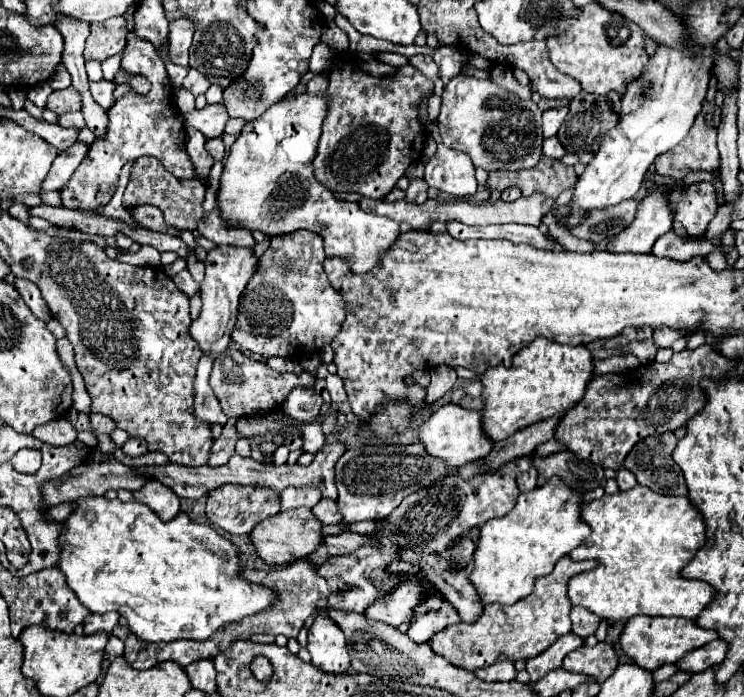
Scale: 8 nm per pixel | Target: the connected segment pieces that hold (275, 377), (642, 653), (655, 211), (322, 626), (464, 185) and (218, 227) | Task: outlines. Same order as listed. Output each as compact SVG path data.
M228 347L222 357L214 359L214 367L210 373L210 387L214 389L214 395L220 399L222 411L226 417L266 417L270 413L280 411L282 403L286 401L288 393L294 387L306 387L310 389L314 385L314 375L310 373L280 373L270 369L262 361L254 361L246 357L242 351Z
M638 615L628 619L622 635L620 635L620 645L622 651L634 659L642 669L654 671L662 667L664 663L676 663L680 661L686 653L718 639L718 631L714 629L702 629L696 625L692 619L680 619L680 617L646 617Z
M658 185L642 199L638 217L620 235L608 241L610 253L648 253L654 241L672 227L672 209L664 199L664 193L672 185Z
M314 619L308 631L308 651L312 655L312 665L324 673L346 673L350 667L350 655L346 649L346 639L342 629L334 621Z
M438 143L436 155L426 163L424 181L430 187L452 195L472 195L476 191L474 165L470 157L442 143Z
M218 209L202 217L202 221L198 223L198 233L214 241L216 245L234 245L234 247L248 247L248 249L256 245L252 233L246 233L246 229L226 229L226 223L222 221Z

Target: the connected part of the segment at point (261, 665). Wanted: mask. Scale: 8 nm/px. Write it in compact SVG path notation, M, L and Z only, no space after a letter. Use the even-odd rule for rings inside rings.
M258 655L252 660L250 669L258 681L269 680L273 675L273 668L271 663L268 659L266 659L266 657L262 655Z

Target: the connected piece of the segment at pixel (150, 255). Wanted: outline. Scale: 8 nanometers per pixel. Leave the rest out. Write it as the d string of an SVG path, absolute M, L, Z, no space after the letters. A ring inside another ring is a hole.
M142 245L137 253L119 253L116 260L139 267L158 267L160 265L160 253L152 245L148 245L148 247Z

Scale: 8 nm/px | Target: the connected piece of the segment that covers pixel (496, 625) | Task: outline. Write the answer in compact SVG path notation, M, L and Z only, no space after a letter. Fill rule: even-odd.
M562 557L554 567L554 573L550 573L550 577L540 577L528 597L512 605L490 603L484 607L484 613L478 617L478 621L450 625L442 633L436 633L430 645L432 649L436 649L436 653L442 653L448 661L452 661L452 665L470 671L492 665L500 657L508 657L512 661L534 657L548 649L558 637L570 633L572 603L568 599L568 581L582 571L594 569L596 565L598 561L594 559L572 561L570 557ZM454 649L458 649L458 653L454 653Z

